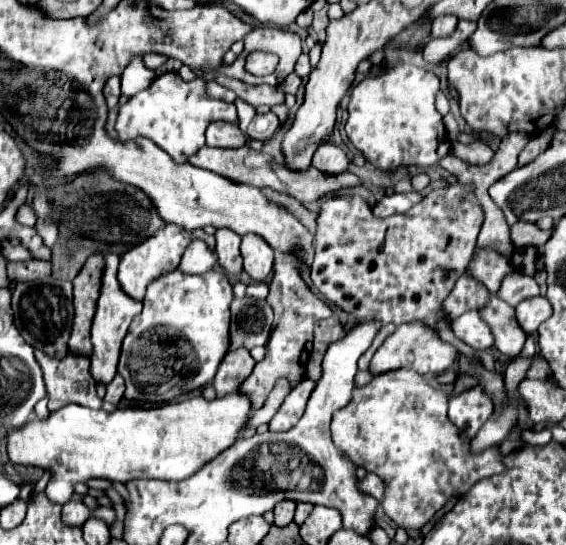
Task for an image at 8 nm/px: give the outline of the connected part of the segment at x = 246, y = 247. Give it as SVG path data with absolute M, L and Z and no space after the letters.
M245 235L241 241L243 271L253 281L265 281L273 267L273 249L257 235Z

